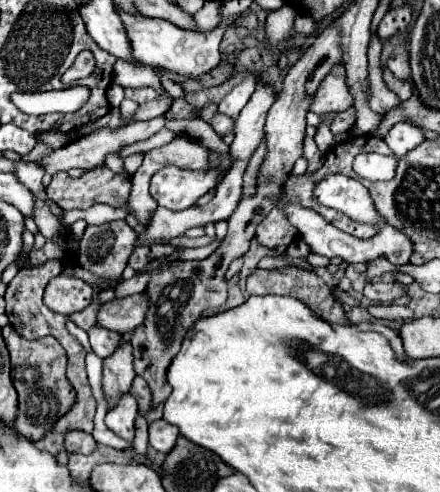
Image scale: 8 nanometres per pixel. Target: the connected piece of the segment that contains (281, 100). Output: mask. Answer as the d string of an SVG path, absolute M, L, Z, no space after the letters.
M334 19L316 35L316 41L288 69L288 75L284 79L284 89L266 115L266 125L264 125L266 157L256 173L256 193L252 197L244 197L238 203L234 215L228 219L228 233L222 239L220 247L202 261L182 261L178 267L164 269L152 275L146 287L146 293L150 295L150 311L146 313L144 323L132 331L130 343L134 347L134 371L148 381L148 387L154 397L152 399L154 405L166 401L166 397L170 395L170 387L166 387L164 373L166 367L170 365L170 359L180 351L182 335L190 331L194 319L198 319L206 309L220 307L226 301L224 273L234 259L242 257L248 251L256 227L272 211L274 199L278 197L278 191L282 191L282 183L286 175L290 175L296 159L302 157L302 141L306 129L304 115L310 105L310 95L314 95L318 83L326 77L326 73L336 63L342 63L342 31Z

